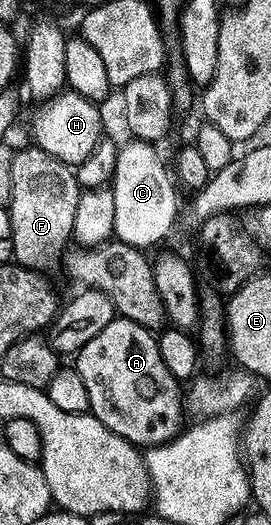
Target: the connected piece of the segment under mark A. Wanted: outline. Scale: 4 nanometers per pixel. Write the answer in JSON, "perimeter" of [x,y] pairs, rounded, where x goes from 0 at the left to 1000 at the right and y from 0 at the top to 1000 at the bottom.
{"perimeter":[[[424,606],[299,661],[277,684],[292,720],[306,720],[306,730],[321,733],[328,785],[365,804],[380,804],[395,819],[461,832],[494,850],[609,846],[672,825],[690,800],[675,775],[675,739],[601,690],[583,642],[554,627],[458,606]]]}

